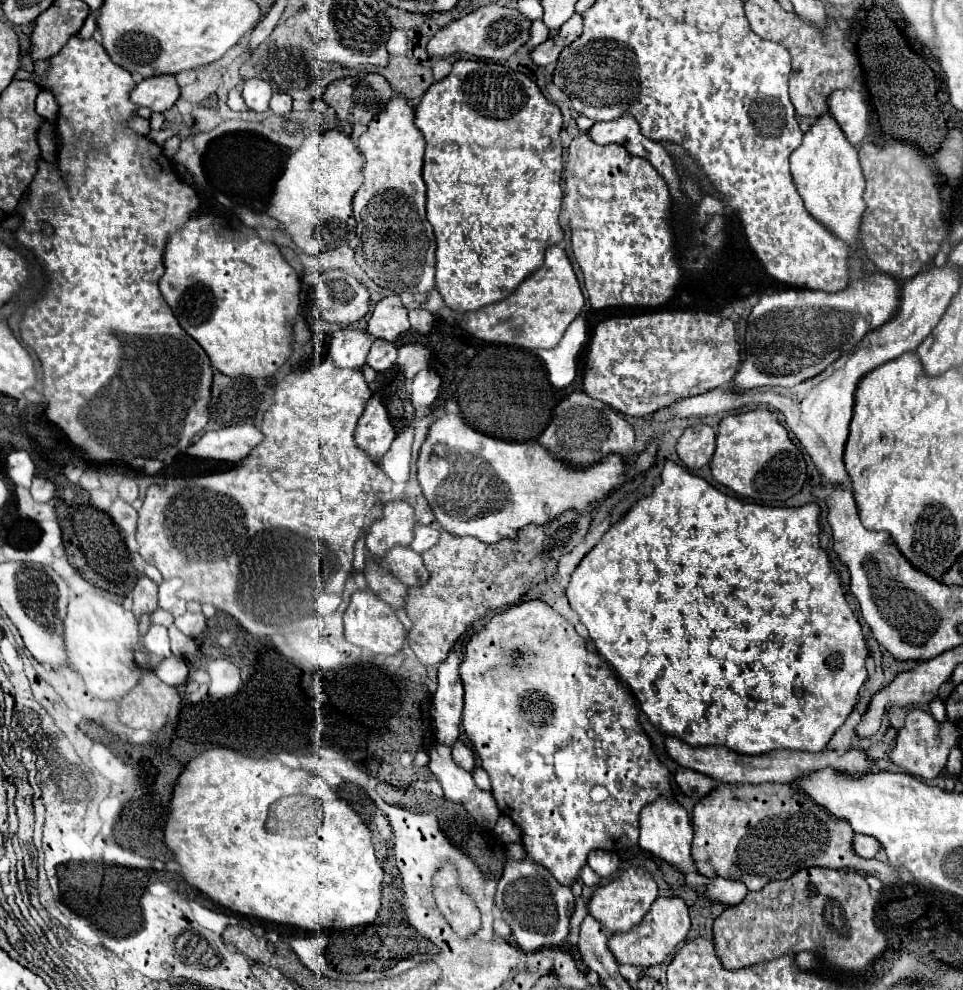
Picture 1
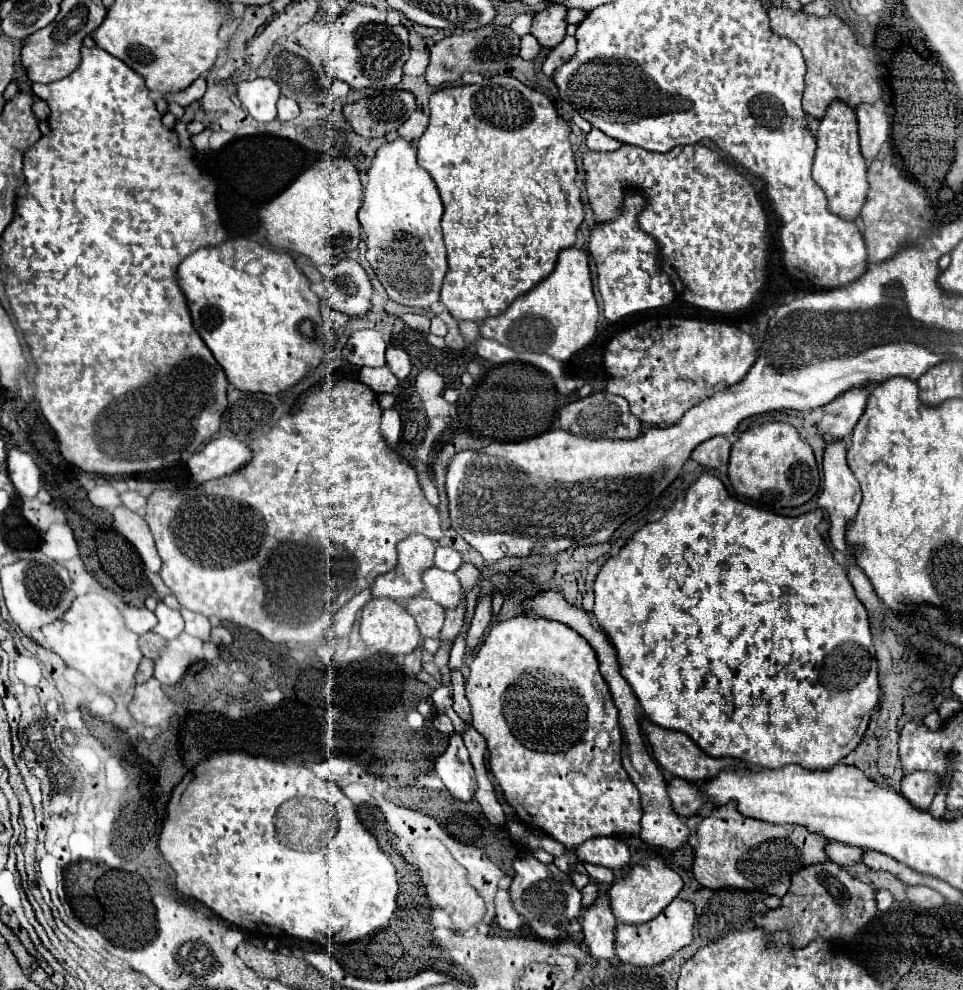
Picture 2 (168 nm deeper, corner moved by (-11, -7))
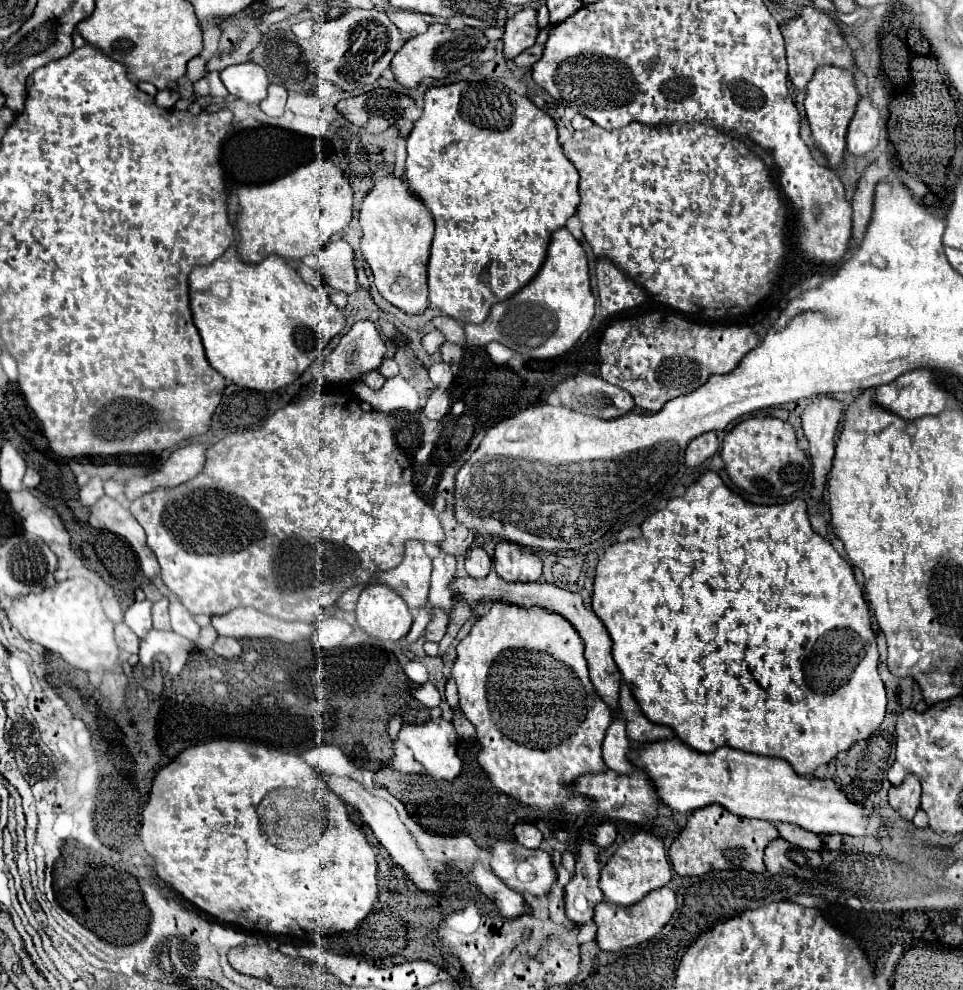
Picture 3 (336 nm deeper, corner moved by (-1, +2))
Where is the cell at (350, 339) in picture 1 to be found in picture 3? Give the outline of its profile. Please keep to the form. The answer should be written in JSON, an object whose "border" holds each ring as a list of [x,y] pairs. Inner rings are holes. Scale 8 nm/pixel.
{"border":[[[358,320],[340,338],[338,346],[324,360],[328,382],[356,382],[360,374],[376,370],[386,354],[386,346],[370,320]]]}

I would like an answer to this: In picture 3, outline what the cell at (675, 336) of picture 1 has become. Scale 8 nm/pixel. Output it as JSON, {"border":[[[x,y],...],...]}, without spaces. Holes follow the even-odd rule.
{"border":[[[652,310],[648,314],[636,318],[620,318],[610,324],[600,340],[598,354],[600,354],[600,376],[624,390],[628,390],[642,410],[658,412],[668,400],[690,394],[698,386],[702,386],[712,374],[728,374],[732,372],[738,362],[756,348],[760,336],[744,324],[700,324],[684,318],[676,312],[666,310]]]}

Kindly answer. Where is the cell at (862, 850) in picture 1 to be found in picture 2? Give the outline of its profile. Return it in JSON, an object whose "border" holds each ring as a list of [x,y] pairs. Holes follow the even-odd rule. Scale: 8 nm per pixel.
{"border":[[[836,841],[826,845],[826,855],[830,857],[830,861],[838,863],[838,865],[852,865],[856,861],[862,861],[862,849],[854,849],[848,845],[838,845]]]}

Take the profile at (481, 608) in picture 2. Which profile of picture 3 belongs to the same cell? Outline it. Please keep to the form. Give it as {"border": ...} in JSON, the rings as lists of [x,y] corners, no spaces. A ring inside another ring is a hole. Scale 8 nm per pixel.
{"border":[[[472,546],[470,552],[468,552],[468,560],[466,560],[466,570],[468,574],[474,578],[474,580],[482,580],[488,576],[492,568],[492,560],[490,556],[486,554],[484,548],[480,546]]]}

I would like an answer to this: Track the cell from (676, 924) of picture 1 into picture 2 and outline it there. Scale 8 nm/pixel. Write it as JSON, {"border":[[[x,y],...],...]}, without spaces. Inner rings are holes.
{"border":[[[676,897],[654,921],[650,921],[650,925],[616,925],[616,955],[622,963],[630,963],[636,967],[658,965],[672,957],[678,949],[692,943],[694,919],[694,905]]]}

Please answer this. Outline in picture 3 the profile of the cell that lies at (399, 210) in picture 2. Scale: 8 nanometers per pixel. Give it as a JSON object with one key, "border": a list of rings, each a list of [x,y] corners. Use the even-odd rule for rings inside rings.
{"border":[[[380,162],[372,172],[372,190],[366,194],[358,220],[362,226],[360,250],[374,272],[378,292],[408,314],[422,314],[428,308],[426,266],[434,238],[434,218],[426,204],[410,190],[404,176],[396,176],[392,166]]]}

